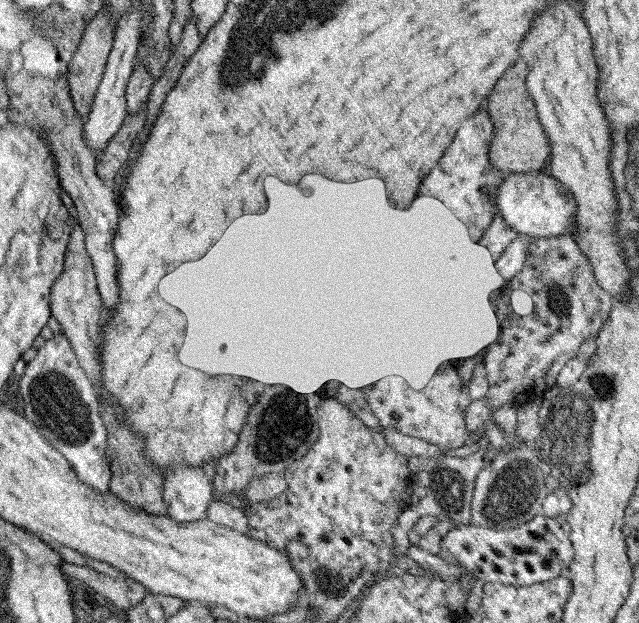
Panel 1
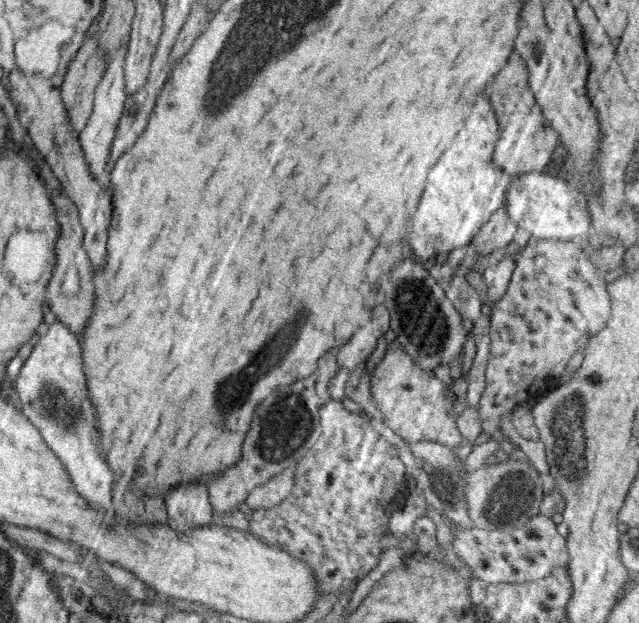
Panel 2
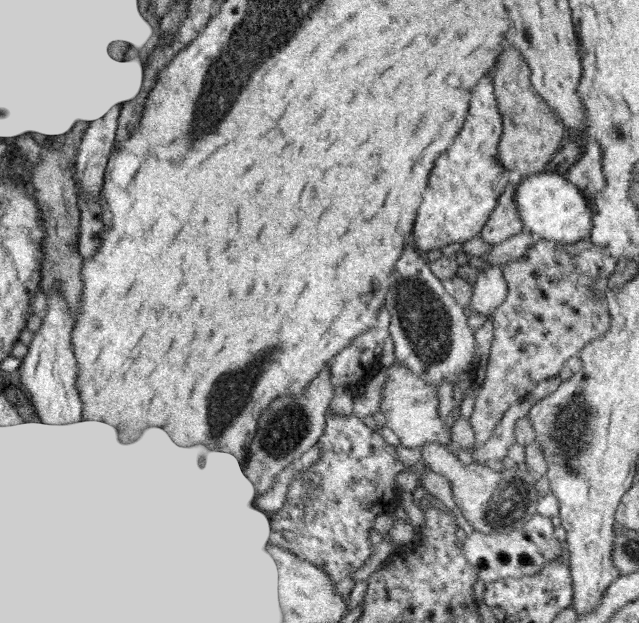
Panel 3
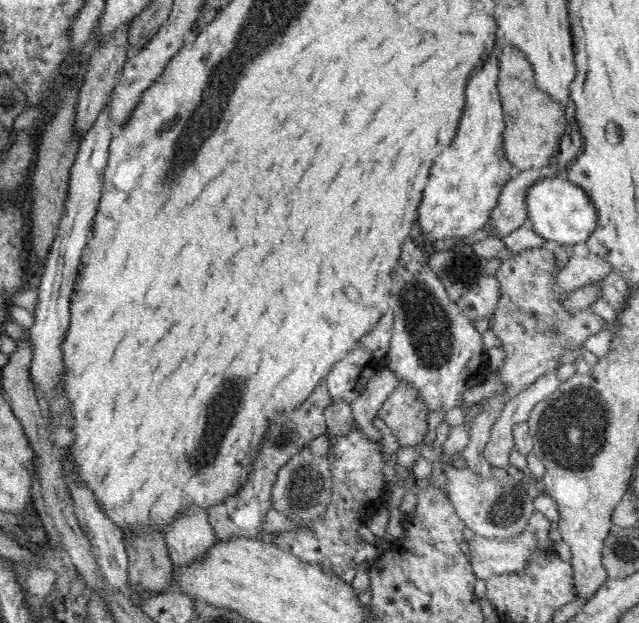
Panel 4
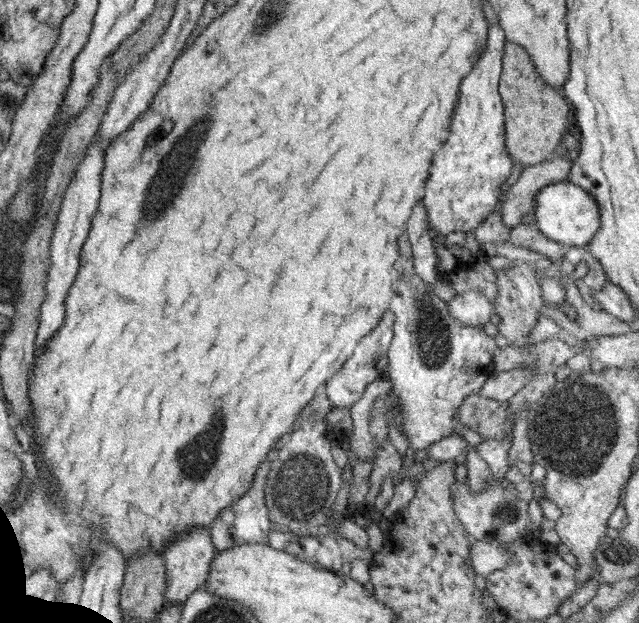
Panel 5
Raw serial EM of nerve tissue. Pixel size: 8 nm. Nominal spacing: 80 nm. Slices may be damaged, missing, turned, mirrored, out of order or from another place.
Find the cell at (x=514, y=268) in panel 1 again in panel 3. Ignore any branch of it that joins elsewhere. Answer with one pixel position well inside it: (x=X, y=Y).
(x=488, y=290)

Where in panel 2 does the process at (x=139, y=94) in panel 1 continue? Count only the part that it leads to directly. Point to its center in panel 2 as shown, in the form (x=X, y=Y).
(x=146, y=28)

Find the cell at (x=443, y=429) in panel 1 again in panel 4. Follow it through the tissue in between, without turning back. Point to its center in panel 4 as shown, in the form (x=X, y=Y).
(x=403, y=412)

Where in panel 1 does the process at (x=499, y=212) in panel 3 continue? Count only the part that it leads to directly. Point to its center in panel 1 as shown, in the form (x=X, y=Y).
(x=499, y=235)

